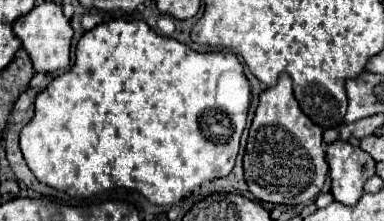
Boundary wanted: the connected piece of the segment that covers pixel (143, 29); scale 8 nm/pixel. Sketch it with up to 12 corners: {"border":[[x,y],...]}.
{"border":[[138,19],[86,31],[20,149],[70,197],[230,175],[250,81]]}

